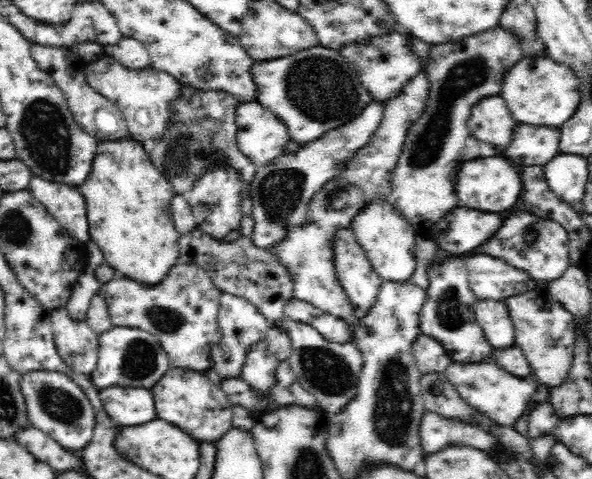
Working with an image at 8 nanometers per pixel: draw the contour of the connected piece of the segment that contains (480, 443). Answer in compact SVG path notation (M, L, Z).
M429 410L423 413L423 419L419 423L419 438L425 457L441 451L448 445L461 444L478 450L487 450L496 448L497 442L497 436L483 430L479 424L444 418Z

